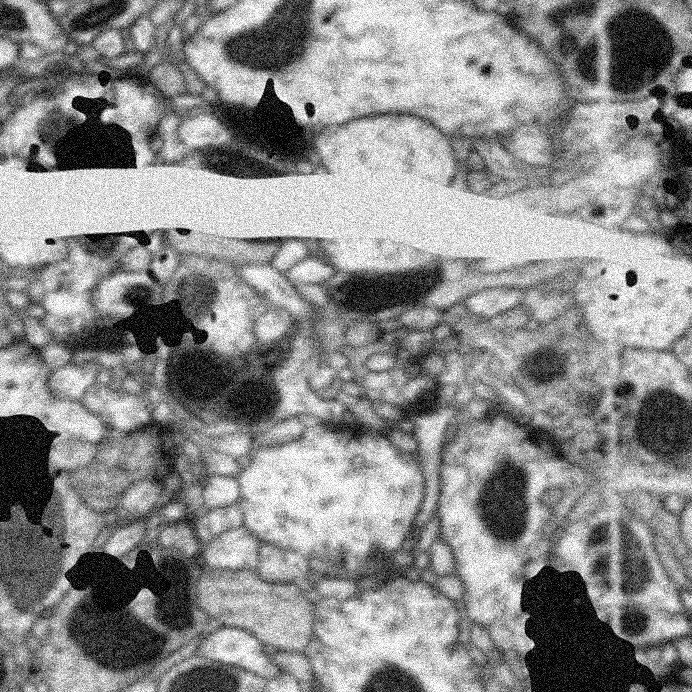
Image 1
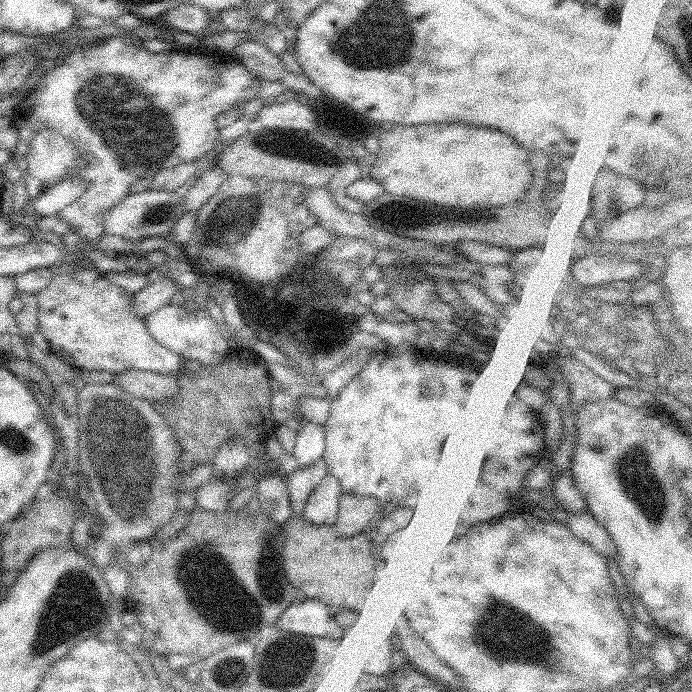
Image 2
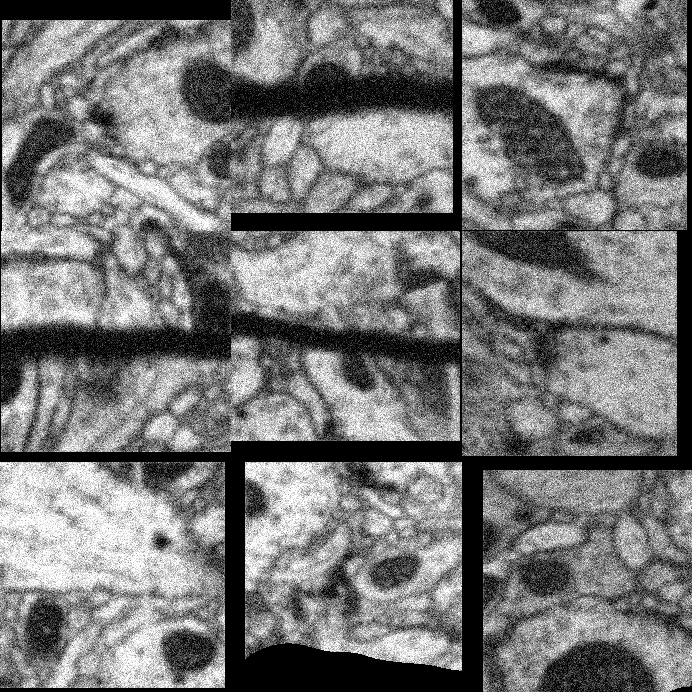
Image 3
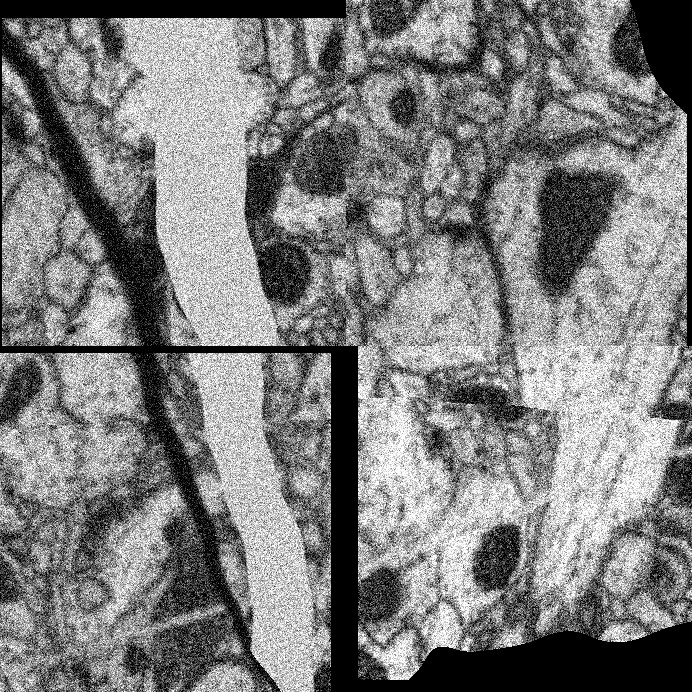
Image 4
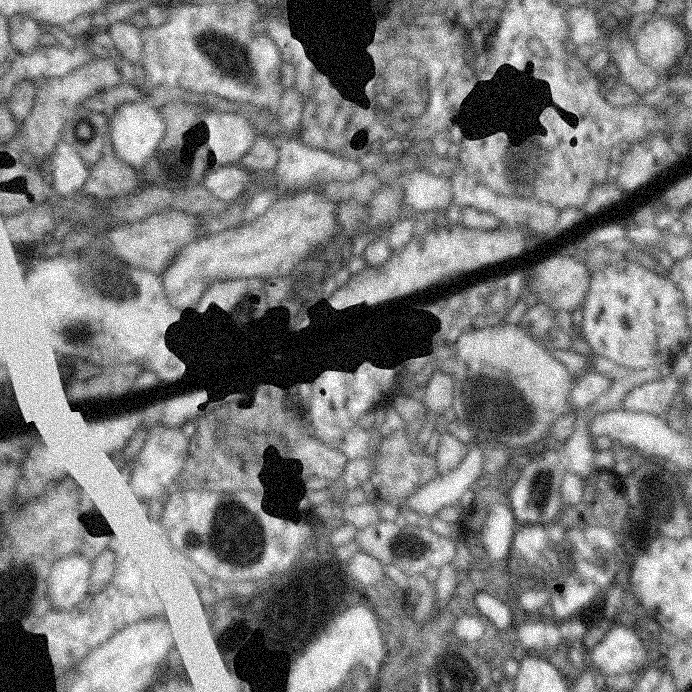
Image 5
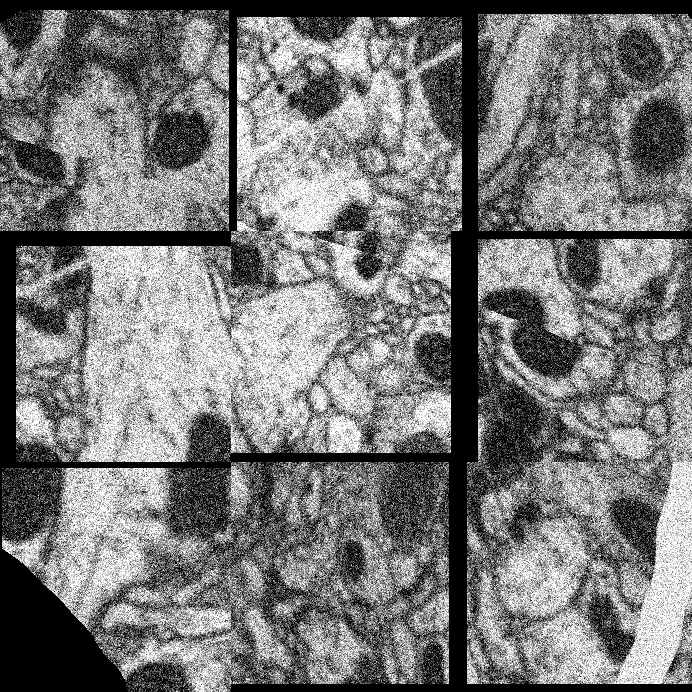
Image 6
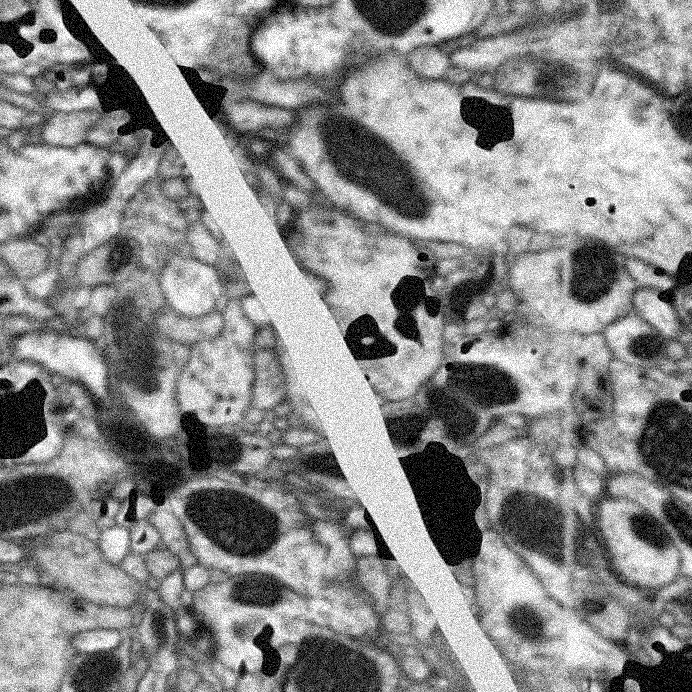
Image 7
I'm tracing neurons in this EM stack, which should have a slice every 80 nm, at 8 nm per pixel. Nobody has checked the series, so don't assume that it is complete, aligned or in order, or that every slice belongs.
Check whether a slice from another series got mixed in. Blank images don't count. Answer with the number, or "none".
5

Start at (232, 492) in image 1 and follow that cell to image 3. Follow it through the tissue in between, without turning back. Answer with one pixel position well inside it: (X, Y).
(284, 136)

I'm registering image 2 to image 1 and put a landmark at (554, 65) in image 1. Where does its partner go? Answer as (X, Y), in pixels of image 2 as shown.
(682, 78)

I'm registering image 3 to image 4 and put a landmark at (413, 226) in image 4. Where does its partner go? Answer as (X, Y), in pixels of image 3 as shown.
(539, 392)

